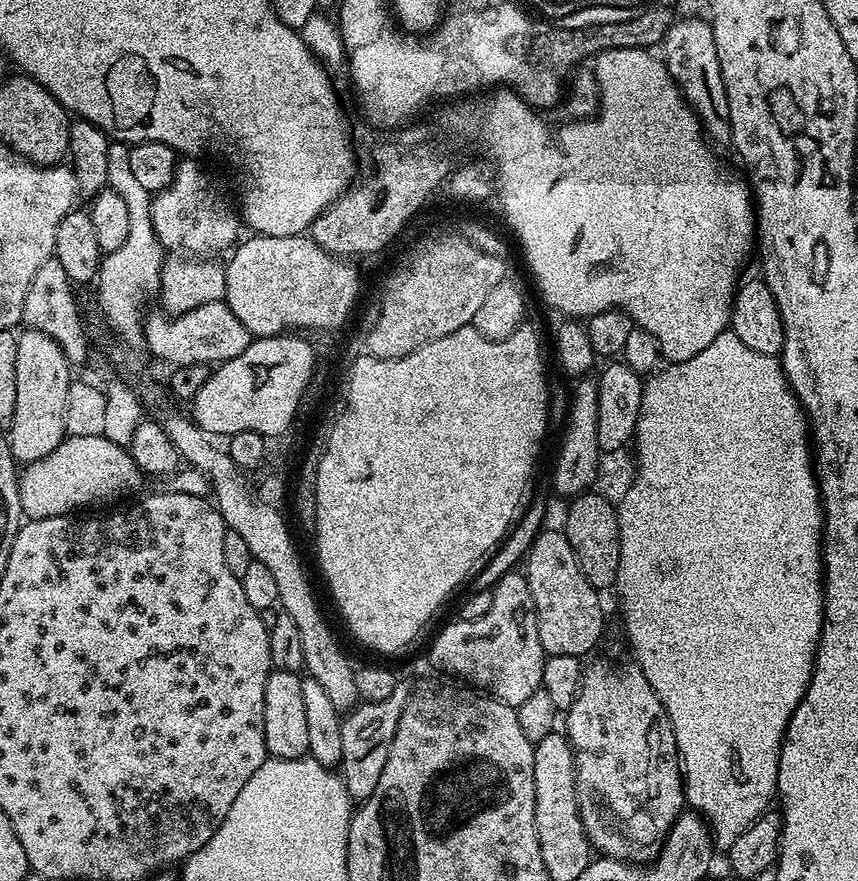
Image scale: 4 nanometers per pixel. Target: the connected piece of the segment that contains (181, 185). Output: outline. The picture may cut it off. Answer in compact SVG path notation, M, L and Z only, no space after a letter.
M192 158L177 163L170 186L152 197L154 234L158 234L158 242L169 253L187 254L192 258L216 258L219 252L227 253L241 239L242 220L237 209L233 205L231 208L216 193L203 166L188 159Z

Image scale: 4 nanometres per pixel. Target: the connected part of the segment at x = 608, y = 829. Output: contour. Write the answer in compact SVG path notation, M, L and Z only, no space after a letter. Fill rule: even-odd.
M596 660L592 665L584 668L584 676L580 680L580 689L574 698L574 702L566 710L568 716L568 732L566 739L574 753L574 791L576 793L576 810L580 818L580 826L584 829L585 837L593 849L596 848L601 857L610 860L626 860L633 864L651 862L660 855L660 848L664 844L664 839L668 836L668 831L672 829L673 822L677 816L686 808L686 797L684 794L684 777L682 775L682 765L680 753L676 750L676 739L670 718L658 698L654 694L654 686L646 682L646 674L639 664L629 662L629 664L611 664L608 660Z

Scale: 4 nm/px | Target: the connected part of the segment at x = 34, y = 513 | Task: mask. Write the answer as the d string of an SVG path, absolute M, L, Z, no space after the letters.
M68 436L46 458L27 465L18 479L23 515L37 520L66 516L87 504L112 500L119 492L138 487L142 471L123 444L110 442L105 436Z

